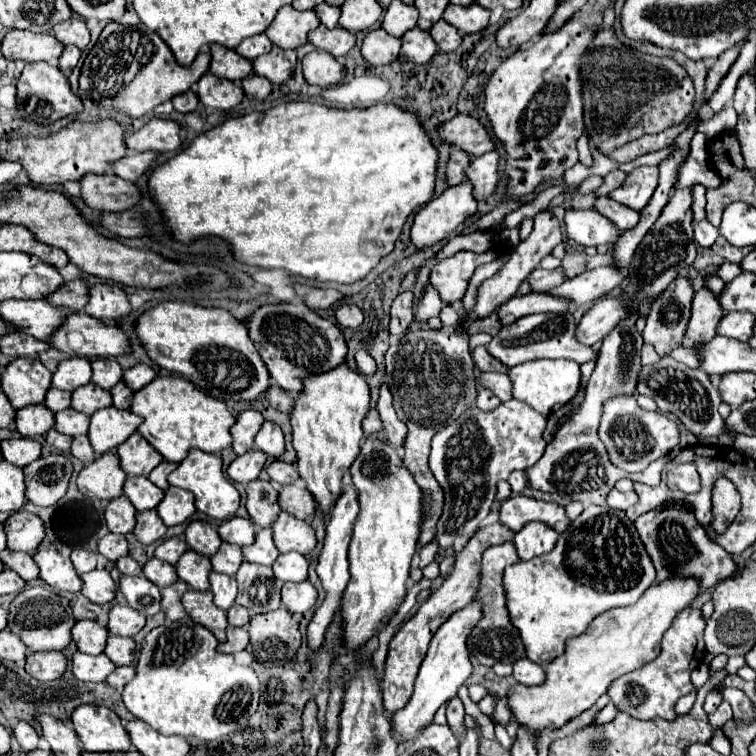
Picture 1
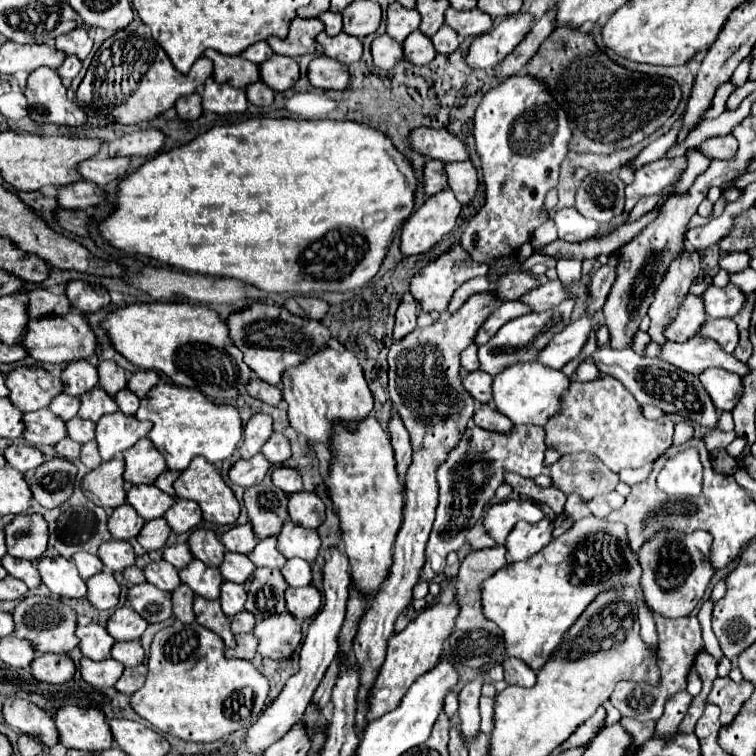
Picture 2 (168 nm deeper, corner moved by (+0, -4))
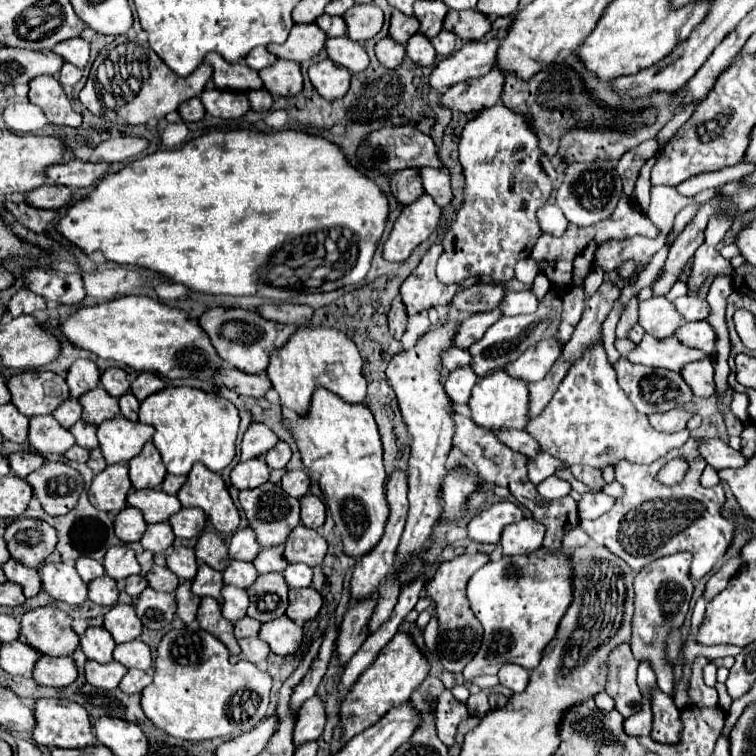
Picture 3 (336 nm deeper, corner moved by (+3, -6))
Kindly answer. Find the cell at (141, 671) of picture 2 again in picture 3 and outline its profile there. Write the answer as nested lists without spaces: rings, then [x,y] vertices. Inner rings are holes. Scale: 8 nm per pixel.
[[[128,670],[120,682],[120,690],[126,694],[136,694],[140,692],[144,686],[148,686],[152,682],[152,670],[144,672],[144,670]]]

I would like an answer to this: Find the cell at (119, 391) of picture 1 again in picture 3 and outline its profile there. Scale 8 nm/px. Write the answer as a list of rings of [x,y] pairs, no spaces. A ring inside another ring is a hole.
[[[126,392],[124,396],[120,396],[118,402],[120,402],[120,410],[122,410],[124,418],[138,420],[138,406],[140,406],[140,402],[130,392]]]

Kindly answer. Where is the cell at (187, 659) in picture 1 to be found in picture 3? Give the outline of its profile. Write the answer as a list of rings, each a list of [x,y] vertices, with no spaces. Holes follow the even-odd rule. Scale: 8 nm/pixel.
[[[186,626],[180,630],[170,630],[158,644],[156,662],[154,662],[154,680],[142,690],[142,710],[146,718],[166,734],[182,740],[206,740],[220,736],[236,736],[256,728],[268,710],[270,702],[270,674],[258,670],[250,662],[230,664],[228,648],[214,638],[210,632]]]

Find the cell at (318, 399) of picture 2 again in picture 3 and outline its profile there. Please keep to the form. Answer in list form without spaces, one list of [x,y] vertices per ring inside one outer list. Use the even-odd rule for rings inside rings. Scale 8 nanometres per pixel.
[[[298,326],[298,332],[274,354],[268,364],[268,378],[280,394],[284,408],[306,416],[316,388],[326,388],[350,404],[362,404],[366,398],[366,380],[362,376],[362,356],[356,344],[340,330],[324,326]]]

